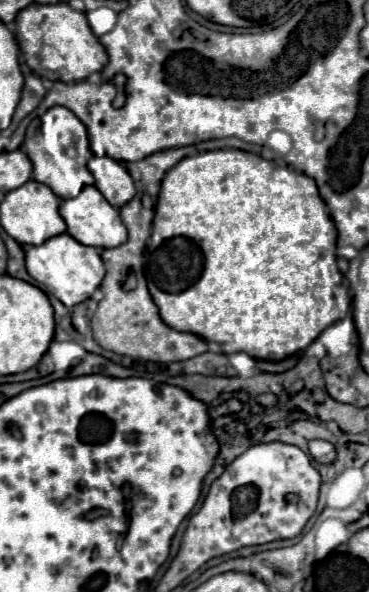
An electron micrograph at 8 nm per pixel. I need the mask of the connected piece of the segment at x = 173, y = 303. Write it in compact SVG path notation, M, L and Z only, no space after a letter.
M227 148L227 150L213 150L213 152L201 152L189 158L183 158L175 168L171 168L163 182L161 192L157 200L155 220L153 220L153 232L149 238L149 262L147 262L147 282L149 292L159 306L161 318L167 326L181 330L181 332L193 332L201 336L207 342L217 342L223 350L223 354L235 354L245 352L251 358L257 360L269 360L279 362L287 356L293 356L299 350L305 350L325 328L341 320L349 306L351 306L351 294L349 286L343 282L343 274L337 268L337 232L335 224L329 218L325 210L325 202L319 196L315 180L311 180L305 174L299 174L295 170L289 170L285 166L277 166L273 160L265 160L257 154Z

